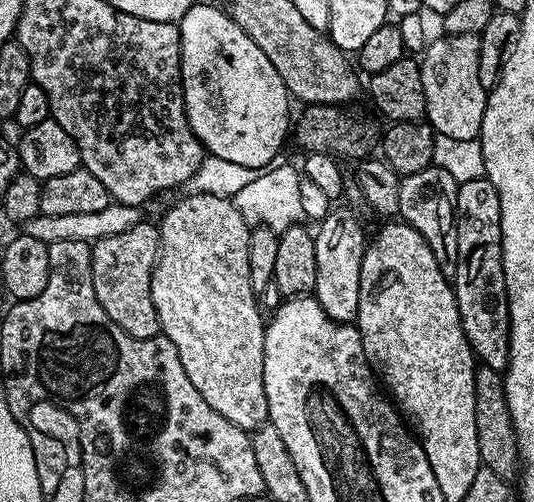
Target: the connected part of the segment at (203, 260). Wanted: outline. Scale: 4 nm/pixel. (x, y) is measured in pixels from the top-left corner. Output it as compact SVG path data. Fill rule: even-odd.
M190 192L177 201L159 221L161 244L157 266L151 279L151 299L159 315L161 333L179 351L187 379L195 383L195 391L212 409L219 411L231 423L246 431L264 425L269 419L267 395L263 391L263 343L266 322L259 297L253 293L251 267L248 265L248 245L251 230L246 214L237 210L228 197L210 193Z

